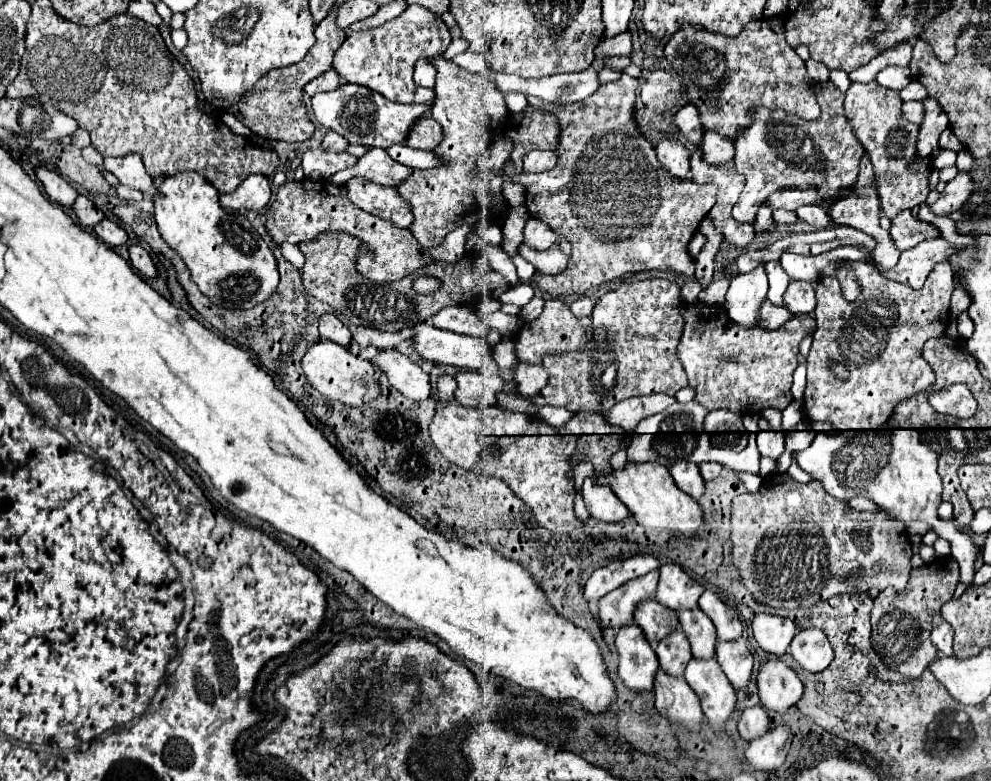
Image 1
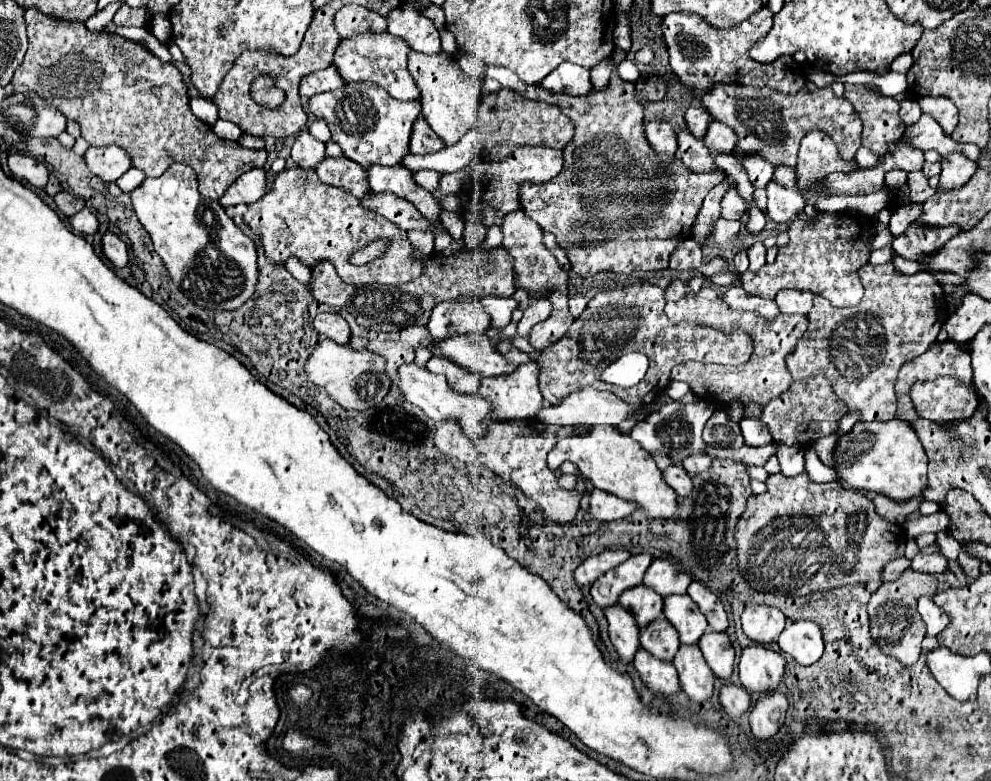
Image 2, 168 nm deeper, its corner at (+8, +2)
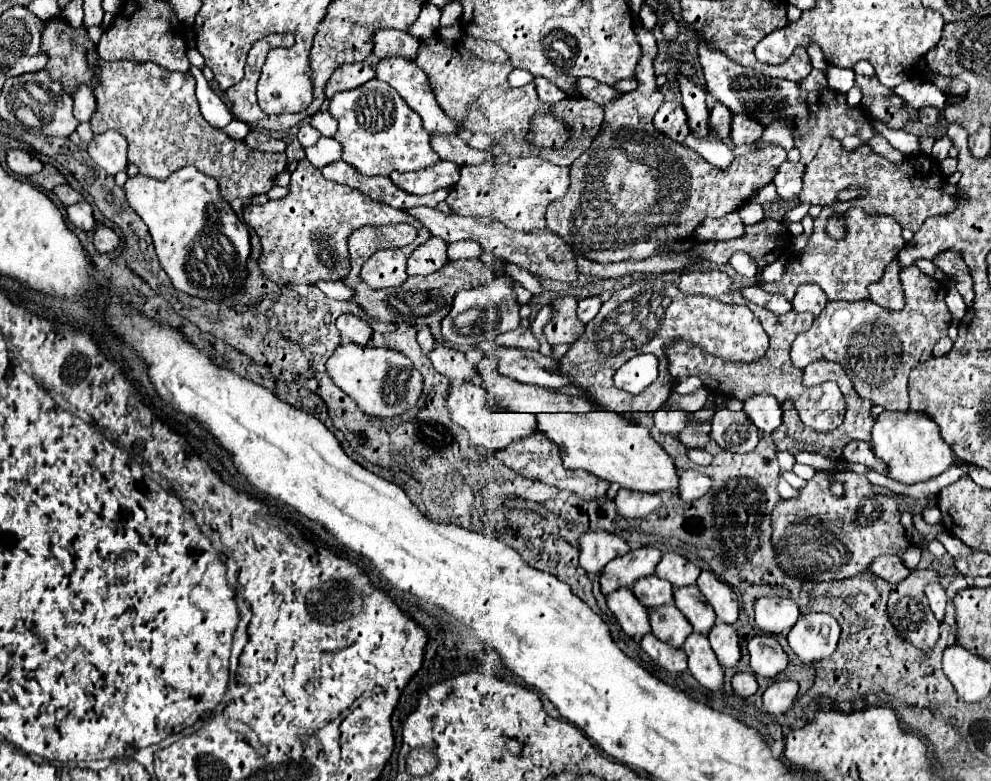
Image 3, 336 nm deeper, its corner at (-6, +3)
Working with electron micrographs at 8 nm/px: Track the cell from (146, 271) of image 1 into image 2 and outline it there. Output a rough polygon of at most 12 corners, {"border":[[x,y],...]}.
{"border":[[114,235],[102,237],[104,255],[116,265],[130,263],[126,243]]}

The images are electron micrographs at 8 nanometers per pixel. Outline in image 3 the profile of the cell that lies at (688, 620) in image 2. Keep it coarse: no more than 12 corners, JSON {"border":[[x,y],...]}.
{"border":[[698,586],[674,590],[674,604],[694,632],[708,634],[714,610]]}

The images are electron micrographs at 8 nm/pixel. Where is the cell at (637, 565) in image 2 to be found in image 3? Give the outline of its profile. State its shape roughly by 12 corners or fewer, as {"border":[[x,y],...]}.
{"border":[[654,546],[630,550],[600,574],[602,594],[632,588],[654,574],[662,552]]}

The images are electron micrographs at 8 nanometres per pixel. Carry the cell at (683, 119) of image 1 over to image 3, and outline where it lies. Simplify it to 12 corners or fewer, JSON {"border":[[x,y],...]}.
{"border":[[716,102],[710,128],[720,140],[730,136],[732,112]]}

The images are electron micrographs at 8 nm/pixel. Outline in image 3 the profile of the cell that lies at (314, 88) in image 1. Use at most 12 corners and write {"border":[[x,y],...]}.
{"border":[[368,60],[344,64],[332,74],[326,98],[358,88],[376,76]]}

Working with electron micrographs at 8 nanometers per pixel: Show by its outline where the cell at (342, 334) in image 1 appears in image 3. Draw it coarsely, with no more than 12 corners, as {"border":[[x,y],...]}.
{"border":[[342,314],[336,320],[342,344],[368,344],[372,328],[366,320]]}

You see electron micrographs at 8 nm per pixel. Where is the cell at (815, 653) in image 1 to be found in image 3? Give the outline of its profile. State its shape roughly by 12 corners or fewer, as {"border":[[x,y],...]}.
{"border":[[804,614],[786,636],[802,662],[836,650],[830,614]]}

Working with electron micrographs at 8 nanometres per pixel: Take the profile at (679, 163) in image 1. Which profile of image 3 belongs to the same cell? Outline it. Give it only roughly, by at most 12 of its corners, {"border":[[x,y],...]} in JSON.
{"border":[[676,100],[664,102],[654,116],[658,132],[676,142],[690,134],[686,112]]}

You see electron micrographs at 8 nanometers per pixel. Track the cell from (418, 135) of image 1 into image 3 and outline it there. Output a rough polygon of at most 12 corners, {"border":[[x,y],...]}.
{"border":[[458,134],[432,136],[442,160],[484,164],[492,152],[470,148]]}

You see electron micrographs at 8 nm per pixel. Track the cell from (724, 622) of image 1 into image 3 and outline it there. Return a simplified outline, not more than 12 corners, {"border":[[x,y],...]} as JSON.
{"border":[[702,570],[696,584],[720,622],[738,620],[738,602],[726,582]]}

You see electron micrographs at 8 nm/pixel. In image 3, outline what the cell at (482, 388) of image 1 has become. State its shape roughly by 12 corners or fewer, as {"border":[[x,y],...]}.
{"border":[[436,344],[428,354],[434,368],[452,382],[476,376],[464,352]]}

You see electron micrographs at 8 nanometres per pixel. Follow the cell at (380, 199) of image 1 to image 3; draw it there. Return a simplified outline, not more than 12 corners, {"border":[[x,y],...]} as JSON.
{"border":[[408,210],[446,244],[474,240],[534,276],[578,280],[576,254],[548,228]]}

